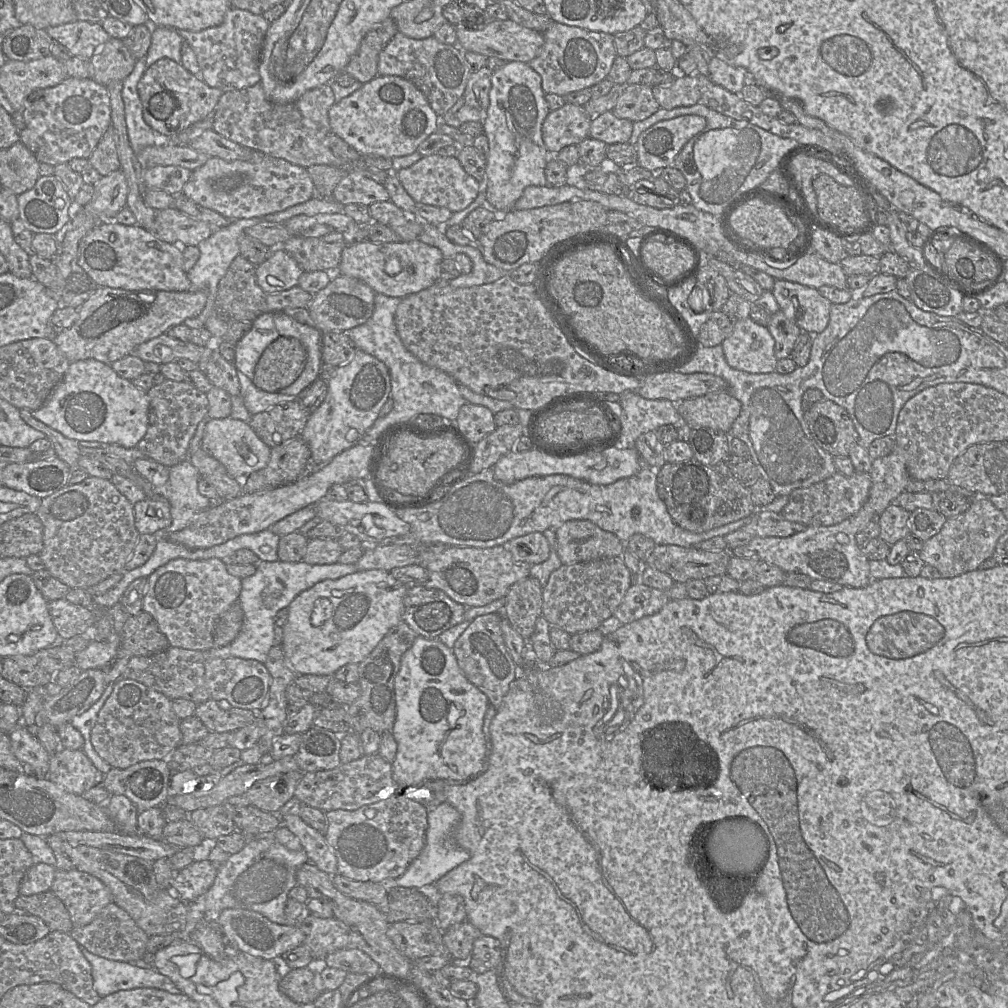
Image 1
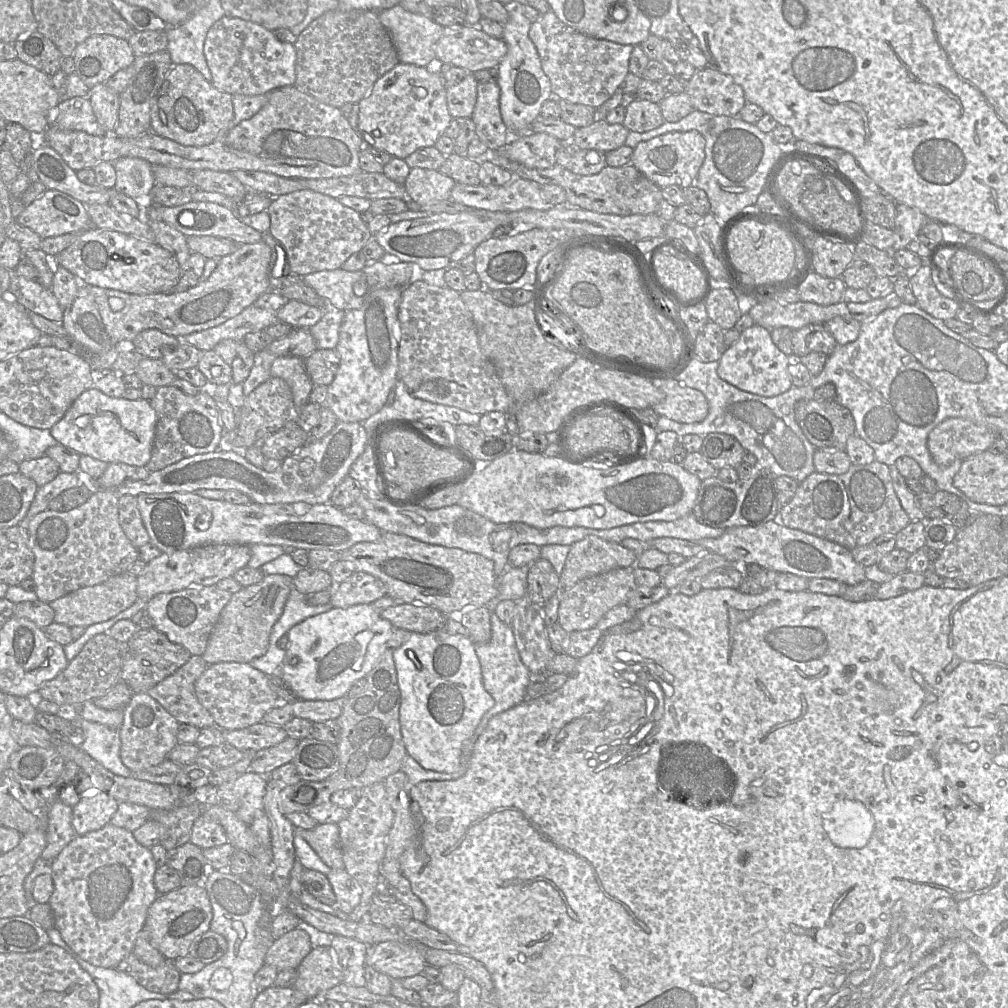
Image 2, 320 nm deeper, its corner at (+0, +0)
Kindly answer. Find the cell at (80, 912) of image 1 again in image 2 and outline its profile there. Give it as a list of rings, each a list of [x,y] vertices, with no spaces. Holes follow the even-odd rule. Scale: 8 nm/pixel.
[[[110,822],[99,830],[76,835],[50,862],[54,890],[48,903],[54,914],[54,928],[82,959],[95,966],[117,968],[133,951],[148,909],[159,895],[154,885],[157,867],[149,848],[140,845],[132,832]]]

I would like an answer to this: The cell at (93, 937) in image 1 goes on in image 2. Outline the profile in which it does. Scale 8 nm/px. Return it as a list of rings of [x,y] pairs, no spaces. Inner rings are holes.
[[[131,952],[118,964],[117,969],[130,975],[152,992],[170,994],[179,989],[181,973],[173,960],[166,959],[162,964],[152,967],[143,963]]]

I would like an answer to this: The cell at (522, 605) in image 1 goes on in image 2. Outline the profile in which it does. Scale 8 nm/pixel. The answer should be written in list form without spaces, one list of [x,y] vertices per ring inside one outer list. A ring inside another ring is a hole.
[[[543,558],[533,562],[527,575],[526,587],[526,594],[530,600],[543,608],[544,604],[559,592],[559,575],[552,564]]]

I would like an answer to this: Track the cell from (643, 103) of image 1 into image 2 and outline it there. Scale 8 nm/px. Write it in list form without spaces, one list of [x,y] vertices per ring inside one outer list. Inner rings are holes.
[[[635,99],[625,108],[623,125],[629,131],[647,132],[665,122],[659,103]]]

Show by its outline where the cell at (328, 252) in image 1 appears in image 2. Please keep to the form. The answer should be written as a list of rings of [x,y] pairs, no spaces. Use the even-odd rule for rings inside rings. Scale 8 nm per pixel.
[[[263,239],[257,243],[241,244],[234,252],[218,260],[215,270],[208,279],[200,281],[195,287],[184,292],[137,295],[89,284],[84,285],[93,296],[106,330],[113,342],[133,341],[140,332],[148,329],[158,329],[168,335],[184,338],[189,334],[218,326],[235,317],[267,292],[270,289],[268,266],[271,254],[271,247]]]

